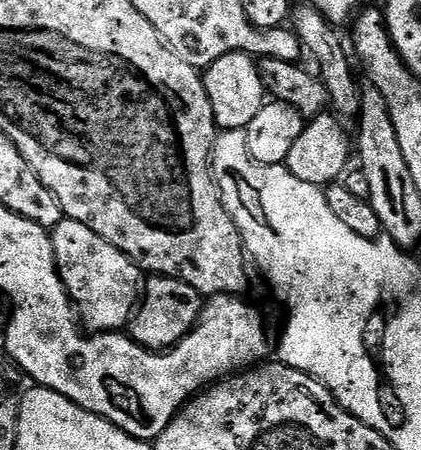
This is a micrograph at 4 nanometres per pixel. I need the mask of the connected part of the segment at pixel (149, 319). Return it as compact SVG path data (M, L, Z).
M147 276L144 281L144 296L141 298L134 316L130 318L129 336L133 337L139 345L145 345L147 349L168 351L173 345L180 343L180 339L184 339L194 330L202 316L203 308L204 298L201 293L196 291L196 287L188 287L188 283L175 277Z

